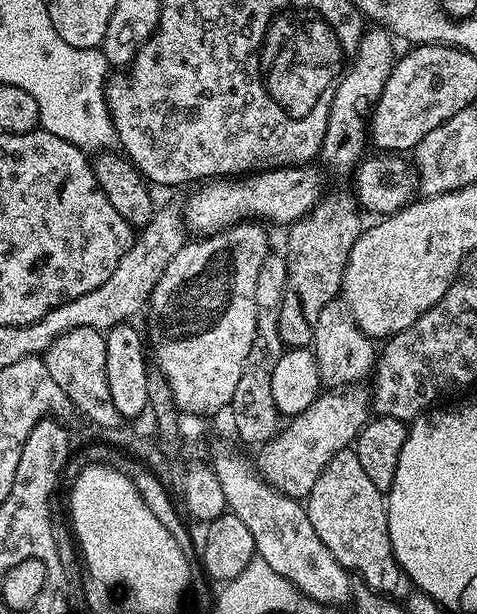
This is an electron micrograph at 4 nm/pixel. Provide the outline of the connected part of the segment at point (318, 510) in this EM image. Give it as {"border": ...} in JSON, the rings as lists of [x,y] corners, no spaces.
{"border":[[[345,448],[333,455],[307,494],[305,508],[309,523],[313,523],[313,531],[317,531],[321,543],[329,547],[337,563],[358,575],[372,589],[394,594],[401,570],[389,539],[385,493],[369,480],[369,474],[362,469],[361,459],[357,459],[354,451]]]}

